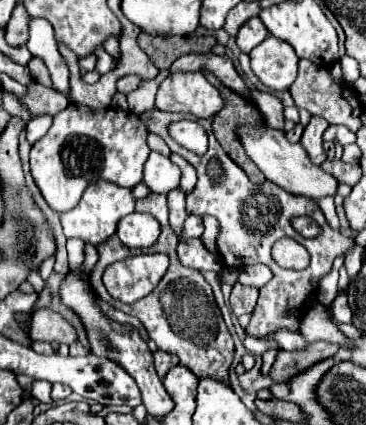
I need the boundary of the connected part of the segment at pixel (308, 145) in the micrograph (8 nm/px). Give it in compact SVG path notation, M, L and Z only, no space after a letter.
M311 116L309 124L307 124L305 130L303 130L301 144L303 144L303 148L307 150L307 154L309 154L309 158L311 158L313 164L323 164L325 158L327 158L327 154L325 154L325 150L323 150L323 142L321 142L321 136L323 136L323 132L327 130L327 126L329 126L329 124L327 124L323 118Z

